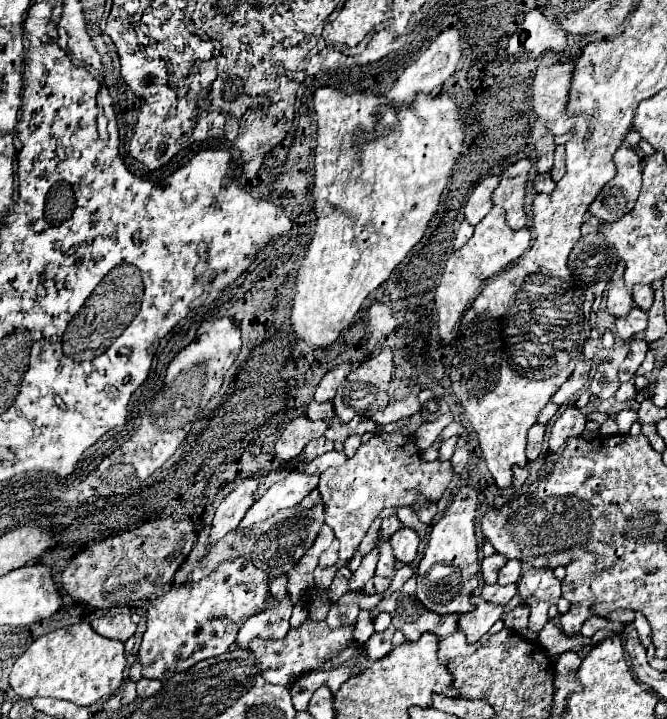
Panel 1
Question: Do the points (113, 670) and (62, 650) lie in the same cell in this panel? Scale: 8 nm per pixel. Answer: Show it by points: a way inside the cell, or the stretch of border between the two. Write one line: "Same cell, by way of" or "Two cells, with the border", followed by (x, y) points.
Same cell, by way of (110, 673)

